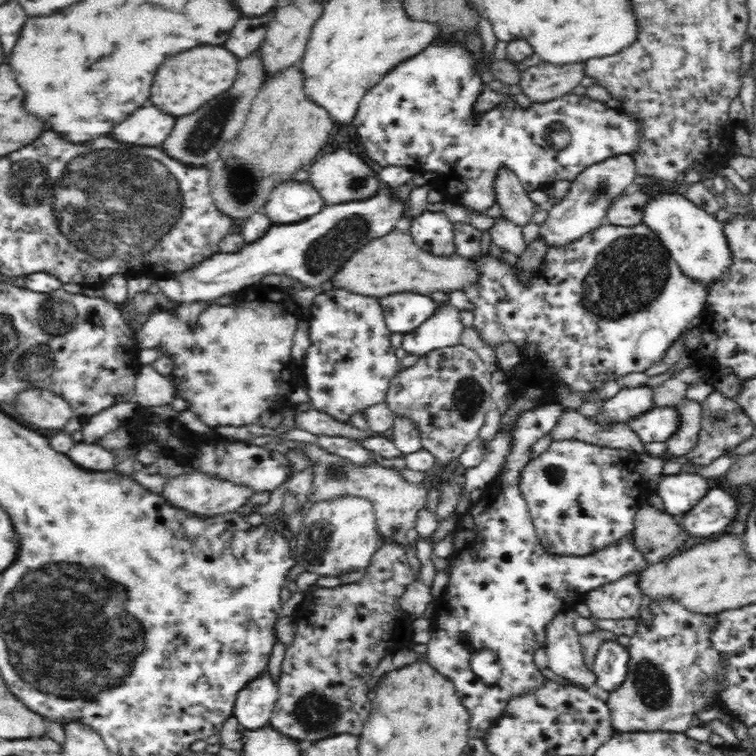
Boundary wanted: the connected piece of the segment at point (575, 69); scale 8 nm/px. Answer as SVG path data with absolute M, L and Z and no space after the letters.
M543 61L535 66L521 68L520 90L533 103L548 102L569 93L583 79L580 64L552 64Z

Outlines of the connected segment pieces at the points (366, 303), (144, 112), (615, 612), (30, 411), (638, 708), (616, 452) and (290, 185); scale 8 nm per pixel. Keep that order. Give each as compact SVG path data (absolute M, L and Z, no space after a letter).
M333 289L321 292L310 307L310 312L312 318L308 324L311 344L307 349L303 367L306 374L304 382L312 399L311 408L326 411L340 421L349 422L351 414L356 411L361 412L371 404L385 402L389 378L398 374L403 365L390 345L389 338L392 332L384 322L378 300L343 289Z
M156 106L140 108L130 114L110 134L116 142L136 146L159 146L172 130L172 116L160 112Z
M628 574L619 581L588 592L583 601L591 611L591 617L595 620L638 620L642 596L637 578L638 574Z
M46 389L23 391L18 396L16 406L26 422L44 430L62 430L75 416L72 405L65 398Z
M662 600L658 604L650 603L650 612L654 614L650 627L640 624L638 632L630 636L630 663L627 679L613 690L606 702L612 729L617 733L646 733L649 731L664 731L685 733L691 728L692 721L698 712L710 710L719 703L717 696L719 686L715 678L723 673L723 664L719 656L709 646L709 630L716 614L691 614L683 606L671 600Z
M568 439L553 441L548 450L528 461L521 468L518 487L528 506L541 548L550 554L583 557L631 534L635 518L646 502L641 489L636 486L643 479L632 471L638 455L639 452L620 447L608 448L580 442L580 439Z
M284 182L272 190L266 212L273 224L296 223L318 214L324 199L310 182Z

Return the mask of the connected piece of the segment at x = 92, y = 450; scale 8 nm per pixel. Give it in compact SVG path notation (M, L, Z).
M76 444L68 451L68 458L82 470L96 470L96 472L108 472L113 470L115 457L109 450L99 444Z

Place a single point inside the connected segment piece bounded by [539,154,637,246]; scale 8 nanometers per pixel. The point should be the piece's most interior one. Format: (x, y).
(592, 191)

